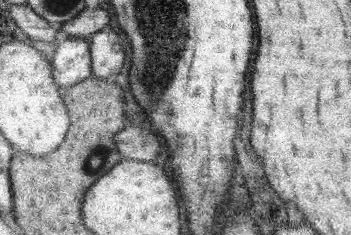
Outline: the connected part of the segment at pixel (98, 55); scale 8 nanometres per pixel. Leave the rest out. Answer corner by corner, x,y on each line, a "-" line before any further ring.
107,28
90,38
92,42
91,55
93,60
94,77
113,79
122,70
128,52
126,44
118,32

